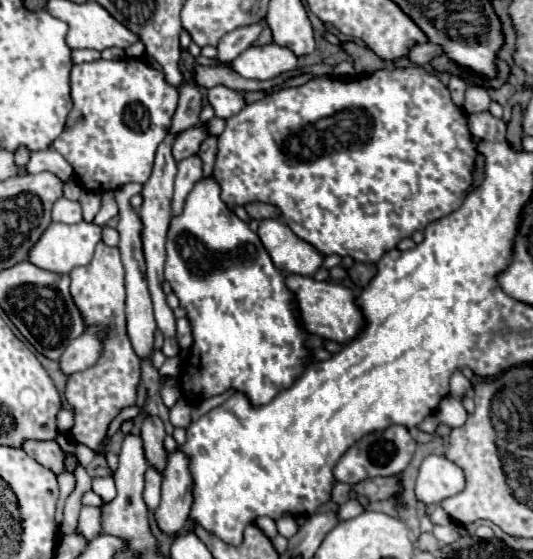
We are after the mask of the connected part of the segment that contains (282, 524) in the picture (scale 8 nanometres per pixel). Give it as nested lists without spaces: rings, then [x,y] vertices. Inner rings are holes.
[[[282,516],[282,520],[278,520],[276,526],[278,526],[278,532],[280,532],[284,538],[292,538],[292,536],[298,532],[298,528],[300,528],[292,516]]]

